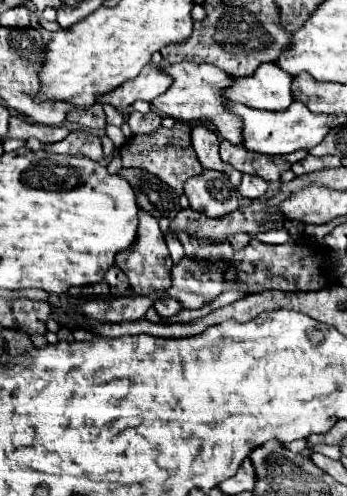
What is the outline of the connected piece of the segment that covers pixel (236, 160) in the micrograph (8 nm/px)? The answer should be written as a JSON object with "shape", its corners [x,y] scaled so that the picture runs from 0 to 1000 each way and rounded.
{"shape":[[[648,282],[637,286],[631,306],[637,306],[643,327],[660,327],[666,335],[677,335],[700,351],[752,355],[769,367],[798,367],[810,359],[810,351],[839,339],[839,331],[850,331],[856,323],[873,323],[885,310],[879,302],[856,302],[856,306],[827,310],[827,315],[775,319],[764,310],[729,310],[729,306],[706,302],[700,294],[671,294]]]}

